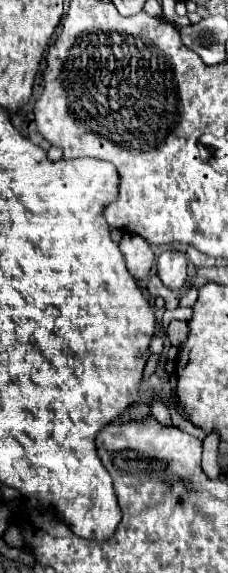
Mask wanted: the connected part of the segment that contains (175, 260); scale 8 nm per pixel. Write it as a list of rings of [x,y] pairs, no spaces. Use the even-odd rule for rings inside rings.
[[[170,249],[158,257],[156,269],[158,269],[158,277],[162,279],[162,283],[168,289],[180,291],[186,283],[186,277],[188,277],[188,259],[182,251]]]

